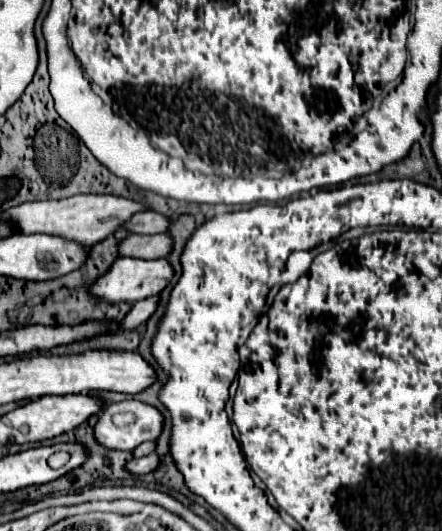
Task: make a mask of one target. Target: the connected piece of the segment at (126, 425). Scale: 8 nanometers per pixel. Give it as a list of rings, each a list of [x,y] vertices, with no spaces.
[[[123,400],[123,402],[111,404],[103,410],[103,414],[99,416],[99,422],[95,426],[95,436],[107,448],[135,450],[139,444],[143,444],[147,440],[157,440],[163,432],[163,426],[165,426],[165,416],[155,406],[139,402],[139,400]]]

